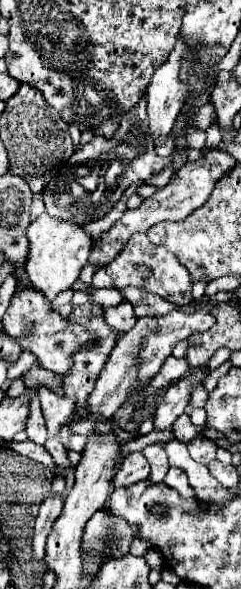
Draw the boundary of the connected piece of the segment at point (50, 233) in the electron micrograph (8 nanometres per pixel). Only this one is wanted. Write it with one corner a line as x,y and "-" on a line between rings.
47,212
29,224
27,238
29,238
29,256
23,266
25,276
37,292
53,300
57,294
71,288
71,284
77,280
79,272
87,264
93,240
77,224
51,218

